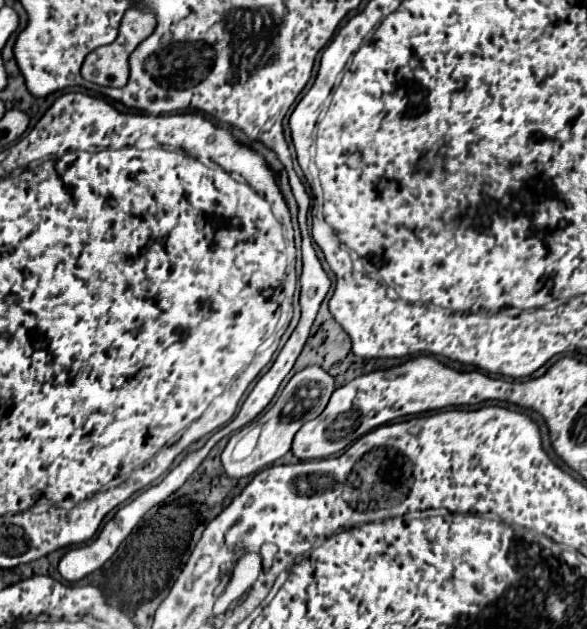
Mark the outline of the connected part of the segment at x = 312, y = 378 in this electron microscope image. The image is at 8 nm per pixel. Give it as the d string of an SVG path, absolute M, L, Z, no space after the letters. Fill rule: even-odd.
M307 366L305 370L297 372L297 374L287 382L287 386L283 388L283 392L279 394L277 402L275 402L261 418L257 418L251 426L249 424L245 425L231 436L231 440L227 442L227 446L225 446L223 454L221 454L221 462L223 462L225 472L227 472L231 478L245 478L245 476L251 476L251 474L259 472L259 470L265 468L265 466L271 466L271 464L277 462L279 458L283 458L283 456L291 450L293 436L299 432L299 428L301 428L307 420L317 418L317 416L325 410L325 406L327 406L327 402L329 402L329 398L331 398L331 394L333 394L333 390L335 390L333 378L331 378L323 368L319 368L319 366ZM253 426L259 426L259 428L261 428L261 434L259 434L259 440L257 440L255 450L253 450L245 460L233 462L233 460L231 460L231 454L233 454L235 444L237 444L243 436L249 432L249 428L253 428Z

